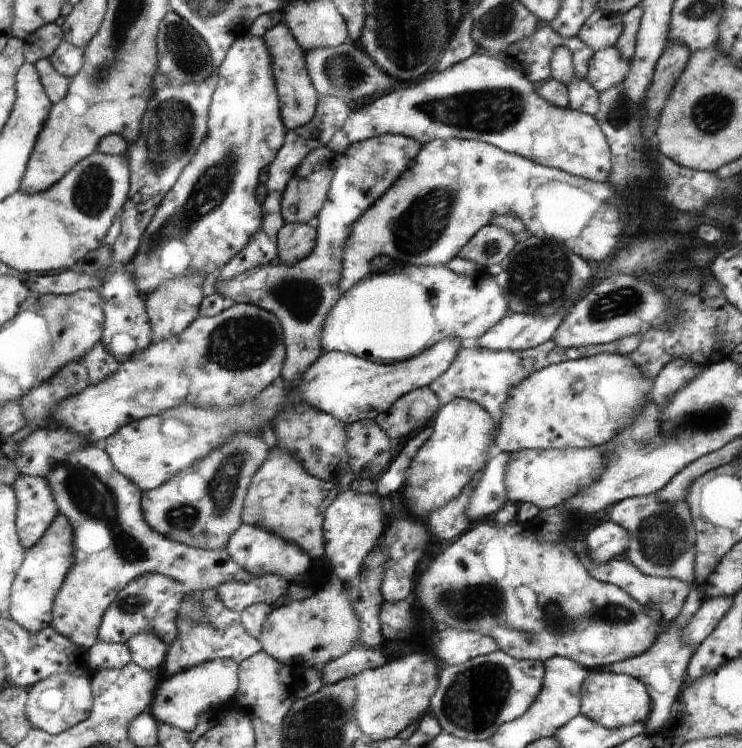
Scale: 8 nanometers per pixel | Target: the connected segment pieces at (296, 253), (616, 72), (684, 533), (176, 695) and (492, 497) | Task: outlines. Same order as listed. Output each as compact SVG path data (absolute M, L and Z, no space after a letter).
M314 217L306 224L285 223L277 236L280 252L276 261L294 266L306 258L316 246L317 222L317 217Z
M616 46L600 48L593 52L585 79L598 93L620 86L630 72L630 62L620 56Z
M658 494L626 498L610 510L610 520L619 524L629 536L626 558L651 577L678 578L691 586L695 583L696 556L699 551L699 532L692 519L692 511L687 502L678 500L666 504Z
M218 658L200 662L192 668L178 672L176 676L164 675L150 711L161 723L178 726L180 730L190 732L202 712L233 704L232 698L239 687L238 669L239 665L230 658Z
M495 451L491 460L485 466L480 480L470 492L470 520L473 522L486 519L490 514L496 514L507 502L506 468L514 458L513 452Z

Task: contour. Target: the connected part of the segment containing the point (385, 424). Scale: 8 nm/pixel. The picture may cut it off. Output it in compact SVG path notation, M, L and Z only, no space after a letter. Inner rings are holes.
M429 387L411 390L398 398L392 409L379 414L375 422L390 438L402 438L426 426L436 414L438 404L440 397Z

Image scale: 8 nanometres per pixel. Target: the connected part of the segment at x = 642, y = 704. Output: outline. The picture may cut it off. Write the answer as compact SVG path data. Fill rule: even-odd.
M601 670L588 671L589 676L585 678L585 684L582 685L581 714L602 724L606 728L622 728L630 726L634 722L642 722L650 714L650 695L646 694L646 688L642 686L640 679L624 673L601 672Z

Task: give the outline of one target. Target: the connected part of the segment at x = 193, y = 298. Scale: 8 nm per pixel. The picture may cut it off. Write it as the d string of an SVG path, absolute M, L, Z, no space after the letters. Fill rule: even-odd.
M200 272L174 282L164 282L156 292L148 295L148 310L154 326L155 340L174 340L197 320L200 316L201 302L205 298L202 293L204 279L204 274Z

